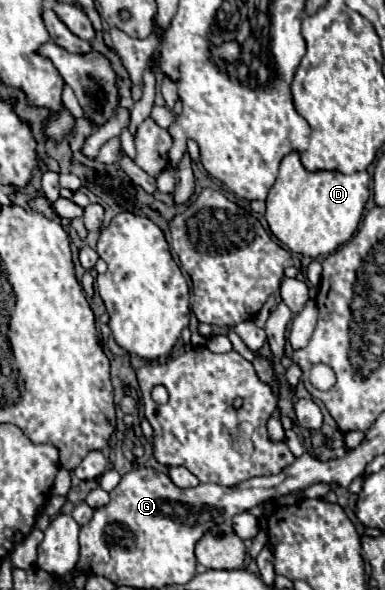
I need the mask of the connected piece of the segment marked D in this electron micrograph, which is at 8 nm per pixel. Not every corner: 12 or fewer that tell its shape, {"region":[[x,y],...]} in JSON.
{"region":[[281,160],[271,232],[327,256],[357,230],[367,172],[309,172]]}

